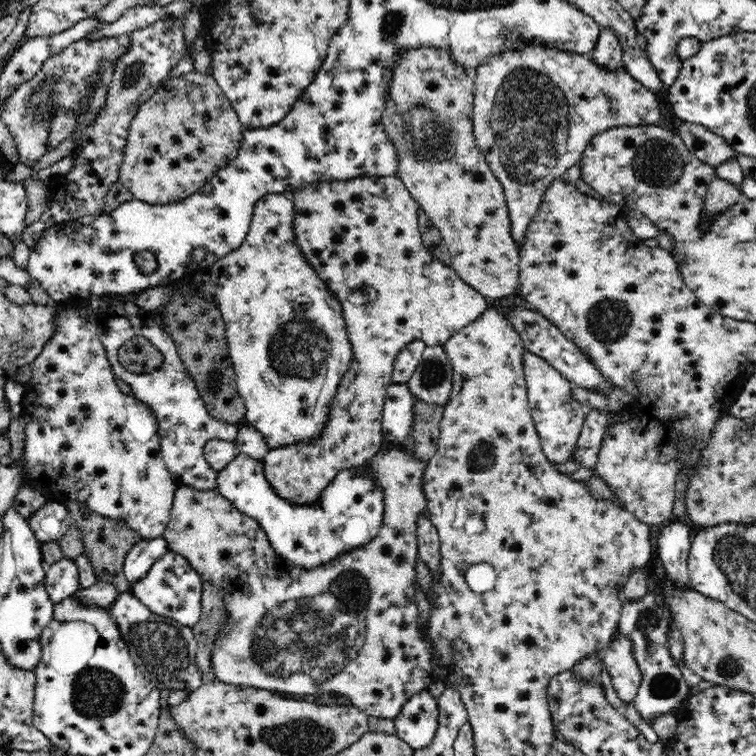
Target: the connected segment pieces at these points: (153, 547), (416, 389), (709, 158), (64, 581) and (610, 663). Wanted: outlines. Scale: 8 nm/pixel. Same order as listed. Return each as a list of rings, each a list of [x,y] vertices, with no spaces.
[[[163,536],[142,539],[125,558],[124,575],[128,582],[131,584],[140,582],[150,572],[150,568],[153,568],[154,564],[168,552],[170,548]]]
[[[442,345],[427,346],[407,386],[419,402],[431,405],[448,402],[452,390],[452,366]]]
[[[682,124],[679,136],[684,145],[697,159],[715,168],[723,161],[737,158],[737,152],[722,136],[699,124]]]
[[[62,558],[59,562],[46,567],[46,593],[52,602],[62,602],[78,592],[79,573],[73,560]]]
[[[618,630],[616,639],[600,652],[600,659],[610,675],[618,698],[632,703],[641,686],[640,667],[634,659],[632,640]]]

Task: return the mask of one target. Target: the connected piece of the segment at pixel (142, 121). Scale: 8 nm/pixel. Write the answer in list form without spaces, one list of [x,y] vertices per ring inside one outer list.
[[[194,71],[180,74],[169,85],[158,88],[151,98],[139,106],[138,113],[130,120],[130,124],[125,156],[118,170],[118,182],[136,200],[162,205],[185,200],[200,192],[221,168],[237,157],[245,130],[216,80],[209,74]]]

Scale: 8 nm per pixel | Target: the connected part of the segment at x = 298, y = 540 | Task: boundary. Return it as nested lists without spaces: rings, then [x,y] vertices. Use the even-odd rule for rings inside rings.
[[[245,454],[236,455],[222,470],[217,471],[217,486],[222,496],[225,496],[232,504],[246,516],[258,521],[264,529],[270,545],[284,560],[298,566],[298,568],[316,568],[335,560],[343,553],[369,544],[383,526],[384,499],[383,488],[376,481],[367,480],[363,474],[363,468],[348,468],[340,470],[334,480],[322,490],[318,500],[297,504],[286,500],[277,493],[266,478],[262,460],[256,460]]]

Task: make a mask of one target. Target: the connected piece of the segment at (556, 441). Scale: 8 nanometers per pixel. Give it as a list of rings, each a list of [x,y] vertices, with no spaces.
[[[531,352],[522,354],[522,367],[532,418],[540,437],[541,447],[547,459],[554,464],[570,461],[578,448],[578,436],[582,432],[587,408],[572,397],[573,384],[562,376],[548,361]]]

